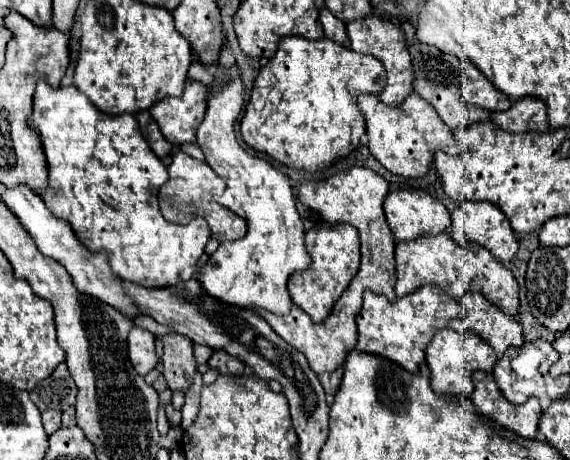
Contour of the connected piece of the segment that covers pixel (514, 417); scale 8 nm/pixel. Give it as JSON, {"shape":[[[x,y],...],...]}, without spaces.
{"shape":[[[490,375],[484,381],[476,383],[476,389],[472,393],[472,401],[484,417],[500,423],[504,429],[510,429],[524,439],[536,437],[538,419],[542,413],[536,397],[532,397],[524,405],[516,407],[516,405],[508,403],[504,399],[504,395],[500,395],[500,389],[496,387],[494,377]]]}

